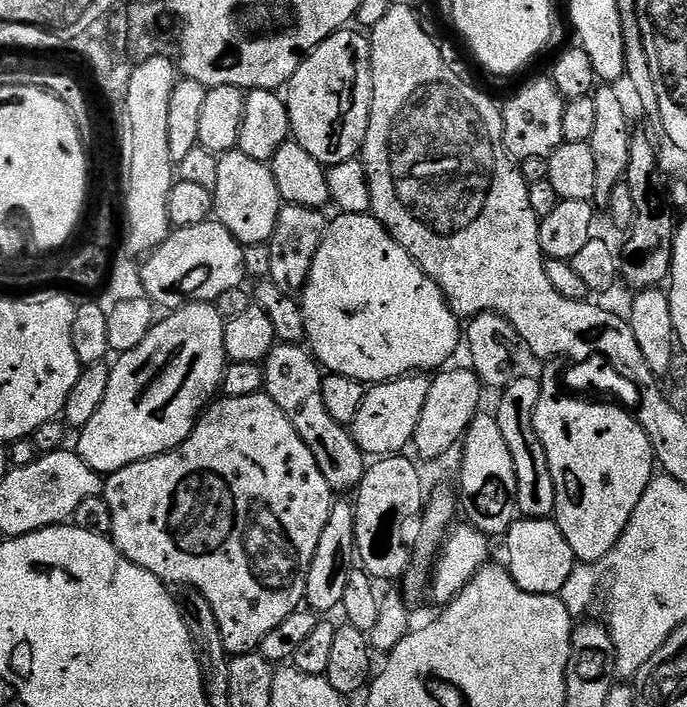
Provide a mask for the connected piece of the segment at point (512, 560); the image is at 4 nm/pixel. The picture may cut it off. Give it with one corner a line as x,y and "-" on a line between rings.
518,518
507,532
507,540
506,567
516,585
526,590
526,594
555,596
562,590
562,586
566,586
566,578
570,578
578,561
574,550
570,550
570,542
562,538
562,530
556,525
555,519

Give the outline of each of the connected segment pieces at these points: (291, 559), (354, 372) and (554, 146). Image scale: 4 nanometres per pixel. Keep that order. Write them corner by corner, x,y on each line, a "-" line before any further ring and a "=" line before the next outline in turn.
257,394
246,398
224,396
209,404
196,421
196,429
186,438
186,442
182,442
174,450
163,452
149,460
134,462
111,473
103,481
102,500
108,503
108,508
112,511
110,539
118,551
130,562
142,566
142,570
150,570
150,574
154,574
169,586
180,584
179,586
184,588
198,590
202,598
206,598
206,602
214,606
214,618
218,618
222,642
228,653
232,656
243,656
246,652
257,651
262,638
266,638
266,634
270,634
274,626
286,622
286,618
290,618
290,614
294,614
305,603
306,578
314,562
314,550
318,550
318,538
322,538
322,530
326,530
326,522
332,513
334,493
326,478
322,478
322,470
318,470
314,454
310,454
306,442
302,442
290,418
282,414
280,407
268,395
=
346,212
337,215
337,217
337,220
333,219
329,223
328,229
324,232
322,242
318,246
318,254
314,258
314,266
310,270
308,284
302,293
304,321
306,322
306,330
308,331
306,340
310,345
312,355
316,357
317,361
329,373
337,376
345,376
346,378
354,378
365,386
382,384
386,380
398,380
401,376
409,374
424,374
429,371
427,368
432,368
431,370
443,369
449,363
455,352
455,348
462,341
461,321
458,319
456,313
453,312
452,307
448,305
448,299
445,298
444,291
420,269
415,258
378,223
375,216
371,214
359,216
358,214
=
550,78
532,80
524,84
505,104
504,113
504,145
509,156
517,162
526,158
547,158
564,143
562,134
562,116
565,106
564,95

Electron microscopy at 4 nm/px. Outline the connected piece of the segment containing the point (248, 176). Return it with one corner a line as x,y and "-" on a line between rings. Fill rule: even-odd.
239,150
220,156
218,182
214,189
214,216
241,246
268,244
276,233
281,207
278,182
274,182
272,169
265,161
250,158

